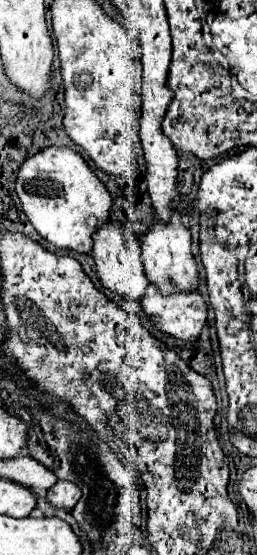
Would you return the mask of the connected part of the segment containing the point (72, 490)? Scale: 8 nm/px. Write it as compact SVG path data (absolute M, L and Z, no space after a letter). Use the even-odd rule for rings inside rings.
M58 480L50 490L48 490L48 502L56 508L66 508L72 510L74 504L80 500L82 492L76 484L66 482L66 480Z

